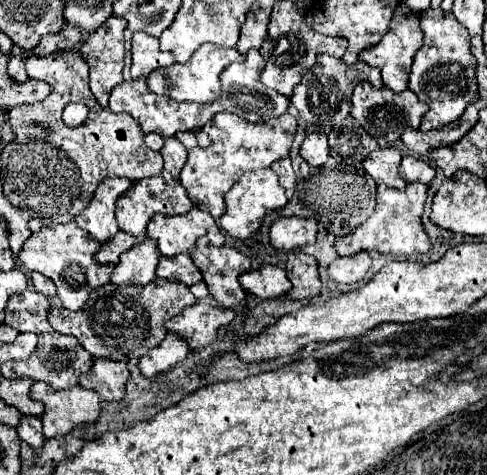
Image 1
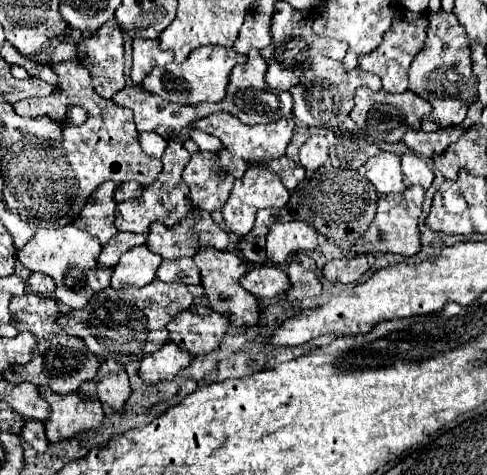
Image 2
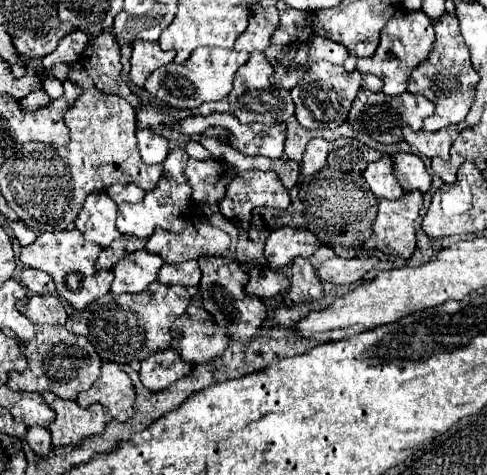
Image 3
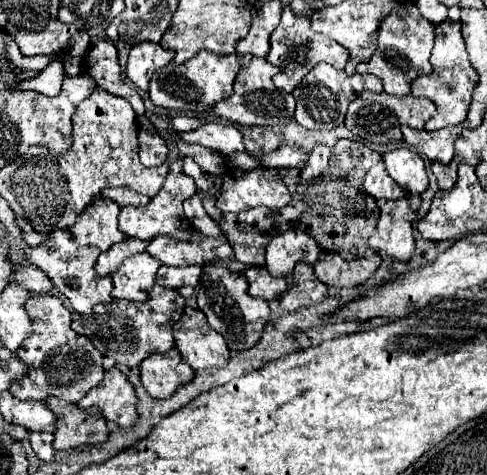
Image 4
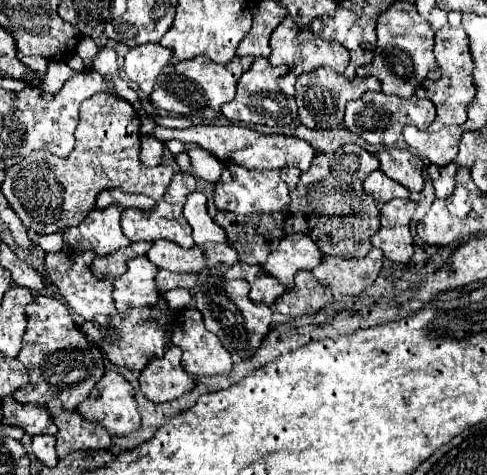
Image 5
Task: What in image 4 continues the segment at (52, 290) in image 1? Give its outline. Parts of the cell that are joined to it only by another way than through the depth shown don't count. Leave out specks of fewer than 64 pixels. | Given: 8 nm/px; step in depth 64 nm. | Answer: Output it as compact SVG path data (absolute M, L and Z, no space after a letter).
M14 266L14 278L16 278L18 284L24 284L34 294L46 294L46 292L54 290L52 280L48 280L48 276L40 268L36 268L36 266L32 266L32 268L20 266L18 270Z

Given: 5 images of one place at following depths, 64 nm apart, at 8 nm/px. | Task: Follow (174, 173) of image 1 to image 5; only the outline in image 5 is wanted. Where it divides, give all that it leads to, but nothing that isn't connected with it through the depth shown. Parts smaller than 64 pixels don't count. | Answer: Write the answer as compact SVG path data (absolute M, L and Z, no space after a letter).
M176 172L172 176L172 182L168 184L166 188L166 194L162 200L156 202L156 206L150 210L150 212L142 212L138 208L126 208L122 212L122 218L120 218L120 224L122 224L122 232L132 240L132 242L138 242L138 240L144 240L144 242L154 242L158 238L166 238L166 240L174 240L178 242L180 246L184 248L190 248L194 245L192 238L192 229L190 224L186 222L184 214L182 214L182 206L186 202L186 196L192 194L196 190L196 178L188 172Z

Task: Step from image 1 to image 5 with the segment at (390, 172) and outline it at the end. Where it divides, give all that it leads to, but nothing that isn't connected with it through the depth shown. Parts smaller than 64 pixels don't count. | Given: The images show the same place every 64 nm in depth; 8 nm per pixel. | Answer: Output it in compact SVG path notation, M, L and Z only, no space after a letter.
M374 170L364 180L364 192L368 192L368 196L372 196L378 204L388 202L392 198L408 198L410 196L410 192L404 186L390 180L382 170Z

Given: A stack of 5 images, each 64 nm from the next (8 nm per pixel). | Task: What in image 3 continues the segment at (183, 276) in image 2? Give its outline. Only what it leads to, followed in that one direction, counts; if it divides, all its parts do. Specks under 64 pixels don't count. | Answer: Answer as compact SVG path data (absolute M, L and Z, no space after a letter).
M196 260L180 262L180 264L164 264L158 272L158 282L162 284L180 284L180 286L198 286L200 268Z

